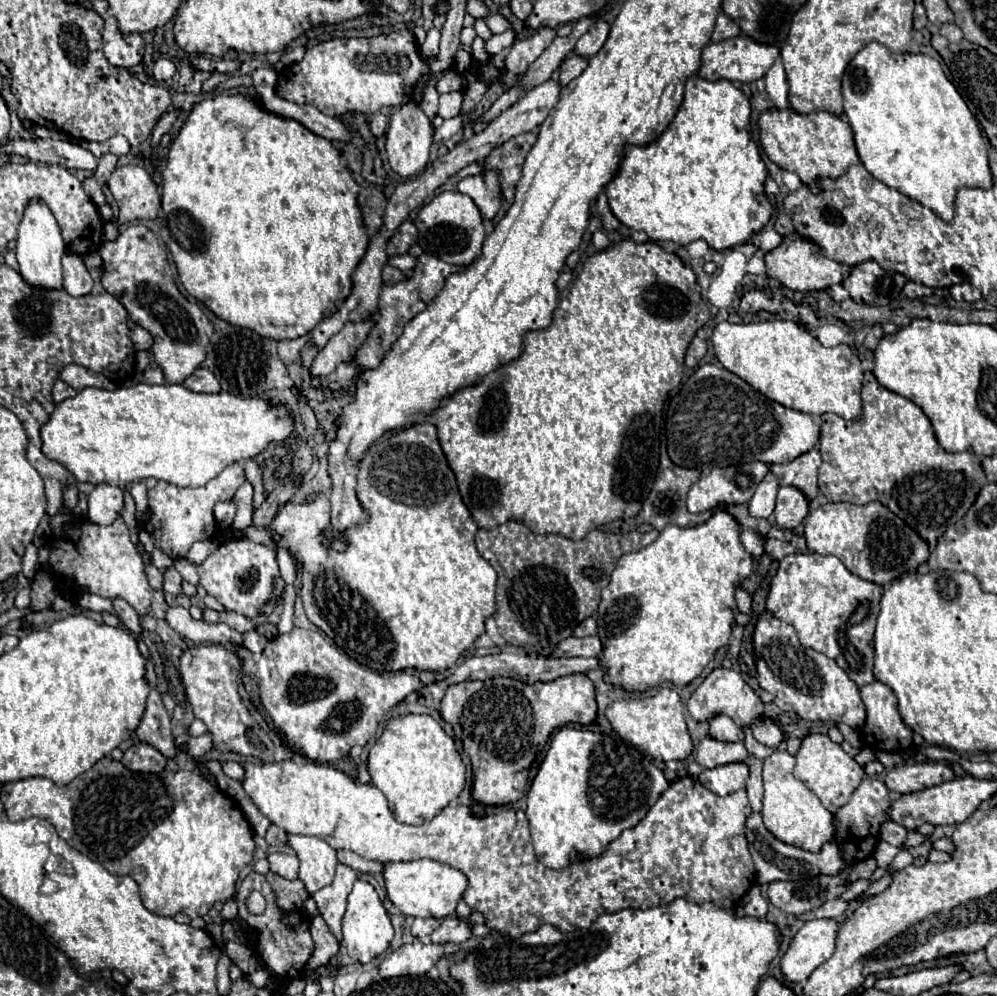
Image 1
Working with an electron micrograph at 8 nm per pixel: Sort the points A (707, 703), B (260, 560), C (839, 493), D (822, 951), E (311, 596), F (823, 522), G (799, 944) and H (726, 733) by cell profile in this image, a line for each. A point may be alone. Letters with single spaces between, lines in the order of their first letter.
A
B
C
D G
E
F
H

